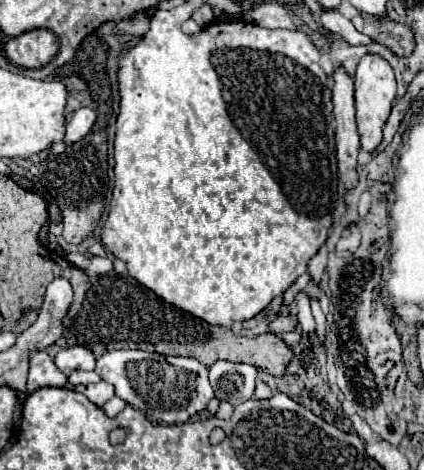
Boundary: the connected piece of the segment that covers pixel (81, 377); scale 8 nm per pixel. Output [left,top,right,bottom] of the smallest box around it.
[68,372,100,384]

